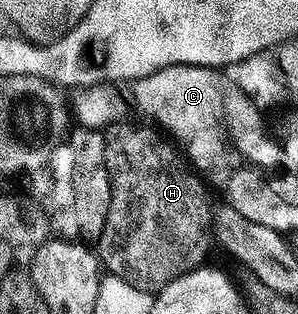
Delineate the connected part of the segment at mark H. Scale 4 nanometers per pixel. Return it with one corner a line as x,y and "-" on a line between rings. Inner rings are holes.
130,122
114,123
103,132
102,166
108,170
110,181
110,213
106,213
98,240
98,258
107,274
122,277
122,281
138,289
155,293
185,271
195,271
205,260
214,209
208,205
209,188
205,180
191,166
180,164
181,152
167,138
160,139
161,132
155,126
135,127

